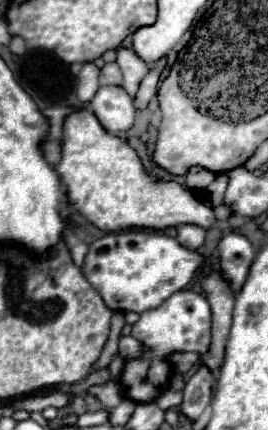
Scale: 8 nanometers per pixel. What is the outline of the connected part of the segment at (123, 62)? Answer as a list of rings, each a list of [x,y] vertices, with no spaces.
[[[126,46],[116,48],[116,62],[118,62],[122,76],[124,76],[122,86],[126,88],[126,92],[130,96],[134,96],[138,90],[138,84],[150,72],[152,66],[144,64],[144,60],[140,60],[140,56],[136,56],[136,52],[132,48],[126,48]]]

